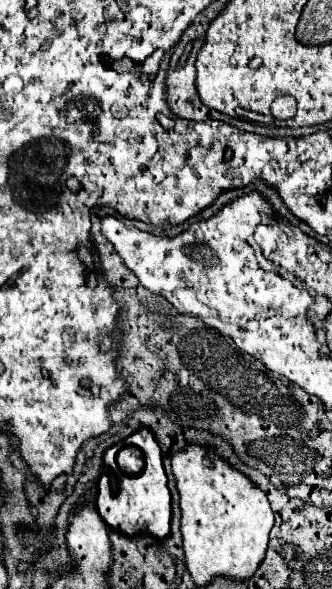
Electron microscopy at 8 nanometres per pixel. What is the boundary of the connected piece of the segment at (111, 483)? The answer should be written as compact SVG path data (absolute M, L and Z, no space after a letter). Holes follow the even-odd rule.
M141 427L135 433L131 433L127 439L111 445L103 453L103 471L99 481L97 481L97 509L103 521L117 531L123 531L127 535L135 535L141 531L151 533L157 539L165 539L169 535L169 521L171 521L171 493L167 489L167 475L163 471L163 461L161 461L161 447L149 427ZM127 447L139 447L145 457L145 467L137 475L125 475L119 471L113 471L113 461L115 455Z

